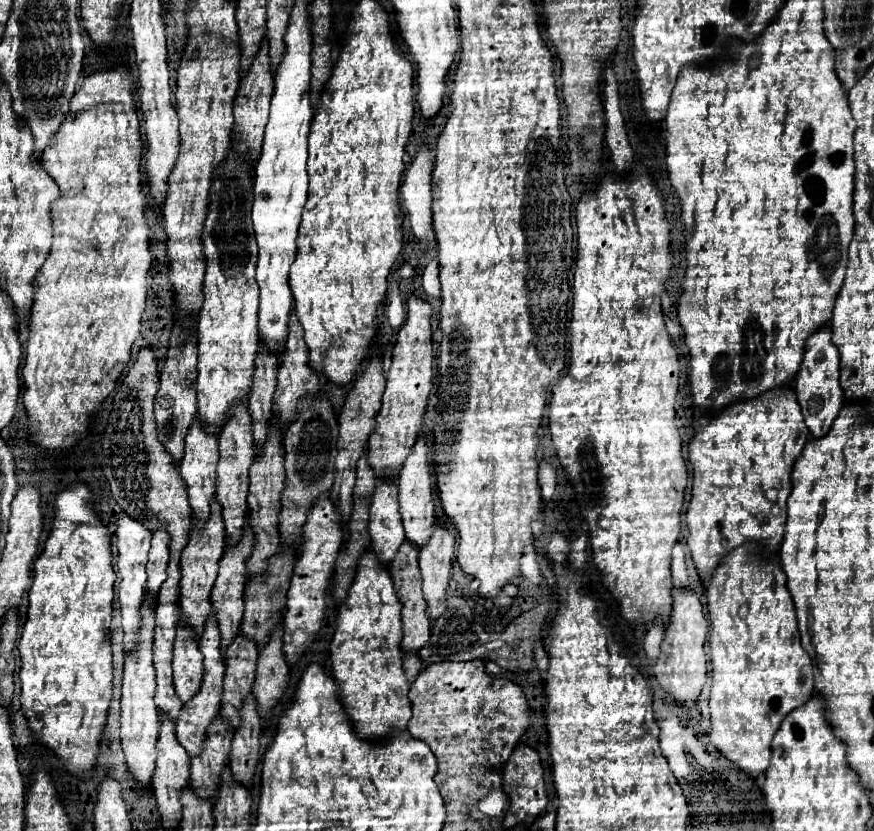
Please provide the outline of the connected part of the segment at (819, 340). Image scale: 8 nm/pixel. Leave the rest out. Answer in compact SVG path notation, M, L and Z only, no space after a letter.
M829 327L819 329L817 333L813 333L813 337L807 339L805 359L795 377L795 395L797 395L797 403L801 405L805 425L811 431L811 437L813 439L825 437L845 403L841 385L839 385L839 351L837 347L833 347Z

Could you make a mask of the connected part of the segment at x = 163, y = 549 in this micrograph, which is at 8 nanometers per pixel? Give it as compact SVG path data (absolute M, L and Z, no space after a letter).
M155 531L151 539L151 549L149 549L149 563L147 563L147 595L151 599L157 597L157 591L161 583L167 579L167 563L169 563L169 535L165 531Z

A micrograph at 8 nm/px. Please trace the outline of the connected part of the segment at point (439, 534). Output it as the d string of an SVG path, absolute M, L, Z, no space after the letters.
M435 523L433 537L419 553L419 569L423 575L423 597L427 601L427 615L429 615L431 623L435 623L443 615L443 611L447 609L447 585L451 579L453 559L455 559L455 533L453 533L453 529Z

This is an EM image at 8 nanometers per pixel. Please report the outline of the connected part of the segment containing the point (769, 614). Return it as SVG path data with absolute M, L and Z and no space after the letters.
M745 543L741 547L737 547L733 553L729 553L725 557L725 561L715 569L709 587L707 587L707 609L709 609L709 621L711 621L711 631L709 631L709 649L711 649L711 665L713 665L713 673L711 673L711 697L709 697L709 711L711 711L711 733L709 739L713 743L713 747L717 747L729 761L733 761L743 773L747 773L751 779L757 779L761 773L767 771L769 767L769 759L771 759L771 739L777 733L781 721L795 709L801 707L803 703L807 703L813 695L813 663L811 657L805 653L805 649L801 647L799 641L799 631L797 631L797 619L795 619L795 607L793 607L793 599L785 587L785 573L781 571L779 559L771 557L771 559L763 559L753 551L751 543Z

